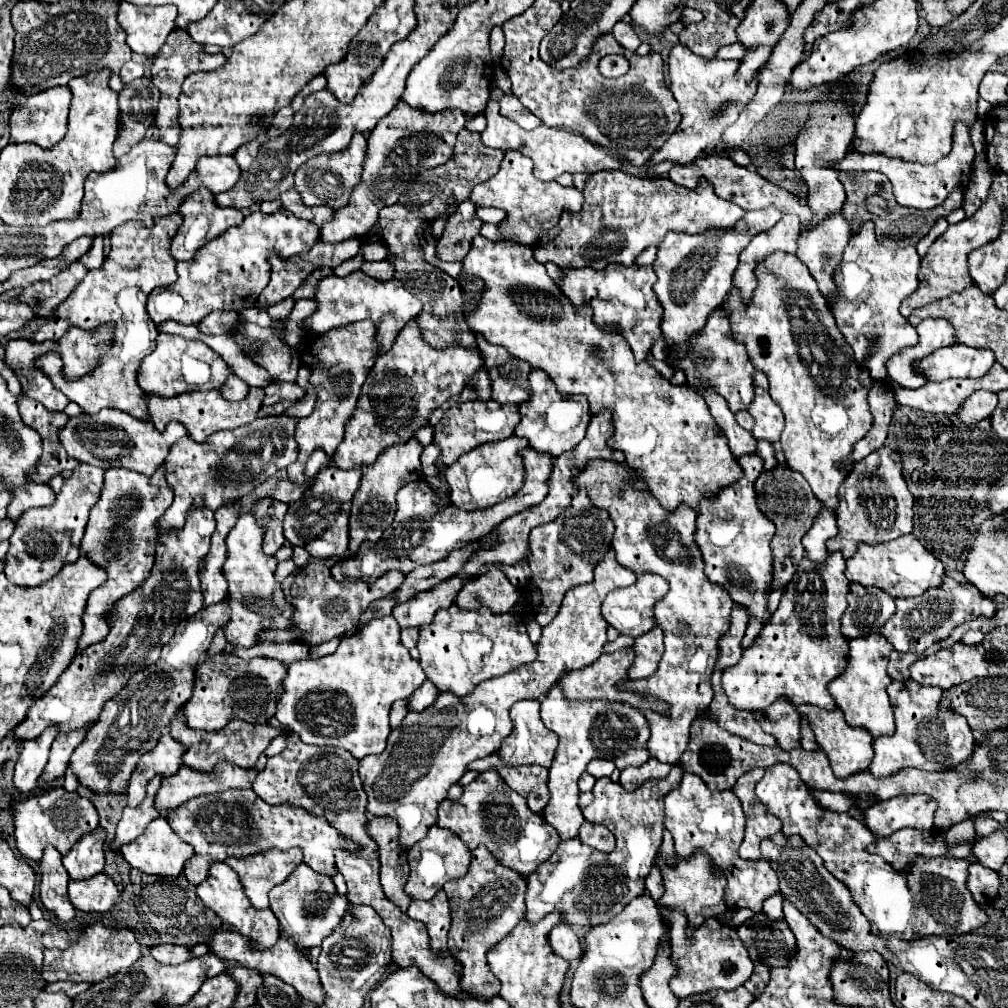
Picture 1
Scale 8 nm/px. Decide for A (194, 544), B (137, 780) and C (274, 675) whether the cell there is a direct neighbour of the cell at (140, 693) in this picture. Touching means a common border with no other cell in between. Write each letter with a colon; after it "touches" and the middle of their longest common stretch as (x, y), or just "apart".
A: touches (141, 669)
B: touches (142, 756)
C: touches (193, 685)

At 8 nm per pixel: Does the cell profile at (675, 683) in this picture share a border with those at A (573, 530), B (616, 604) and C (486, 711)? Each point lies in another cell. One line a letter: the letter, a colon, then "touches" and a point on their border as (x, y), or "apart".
A: touches (600, 509)
B: touches (664, 592)
C: touches (622, 564)

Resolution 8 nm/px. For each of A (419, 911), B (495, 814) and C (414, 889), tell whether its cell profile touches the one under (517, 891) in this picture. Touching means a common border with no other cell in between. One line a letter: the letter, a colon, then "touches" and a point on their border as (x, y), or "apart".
A: touches (450, 918)
B: touches (497, 859)
C: touches (460, 876)

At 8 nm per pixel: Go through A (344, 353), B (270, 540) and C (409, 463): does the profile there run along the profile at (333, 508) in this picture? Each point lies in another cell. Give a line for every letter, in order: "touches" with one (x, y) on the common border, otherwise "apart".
A: touches (315, 481)
B: touches (283, 521)
C: touches (350, 508)

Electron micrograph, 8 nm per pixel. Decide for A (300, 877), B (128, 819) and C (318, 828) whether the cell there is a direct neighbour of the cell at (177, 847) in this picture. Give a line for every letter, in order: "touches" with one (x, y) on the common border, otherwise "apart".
A: apart
B: touches (139, 835)
C: touches (181, 840)

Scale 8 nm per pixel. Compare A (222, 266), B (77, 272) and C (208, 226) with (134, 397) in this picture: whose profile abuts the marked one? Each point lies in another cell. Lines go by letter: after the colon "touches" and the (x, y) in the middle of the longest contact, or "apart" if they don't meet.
A: touches (157, 287)
B: touches (68, 296)
C: touches (169, 249)

